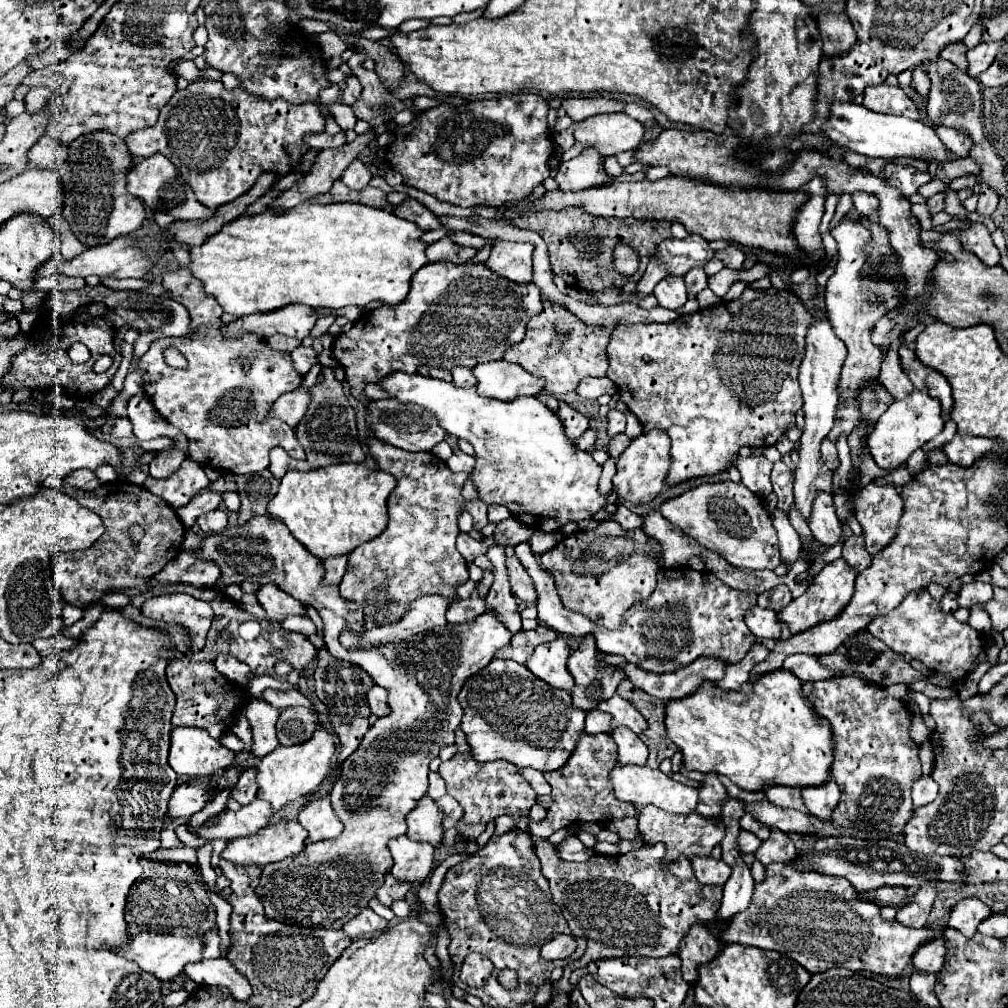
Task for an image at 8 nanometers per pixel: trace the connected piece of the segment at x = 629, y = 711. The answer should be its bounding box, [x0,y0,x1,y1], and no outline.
[597,695,647,735]

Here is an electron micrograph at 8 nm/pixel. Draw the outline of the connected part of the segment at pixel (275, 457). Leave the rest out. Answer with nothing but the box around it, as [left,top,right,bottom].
[269,447,311,479]

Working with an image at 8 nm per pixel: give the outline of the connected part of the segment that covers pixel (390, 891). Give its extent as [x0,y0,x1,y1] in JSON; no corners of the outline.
[377,873,411,907]

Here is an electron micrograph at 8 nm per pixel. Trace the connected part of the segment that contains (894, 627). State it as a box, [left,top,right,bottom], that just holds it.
[867,589,987,681]

